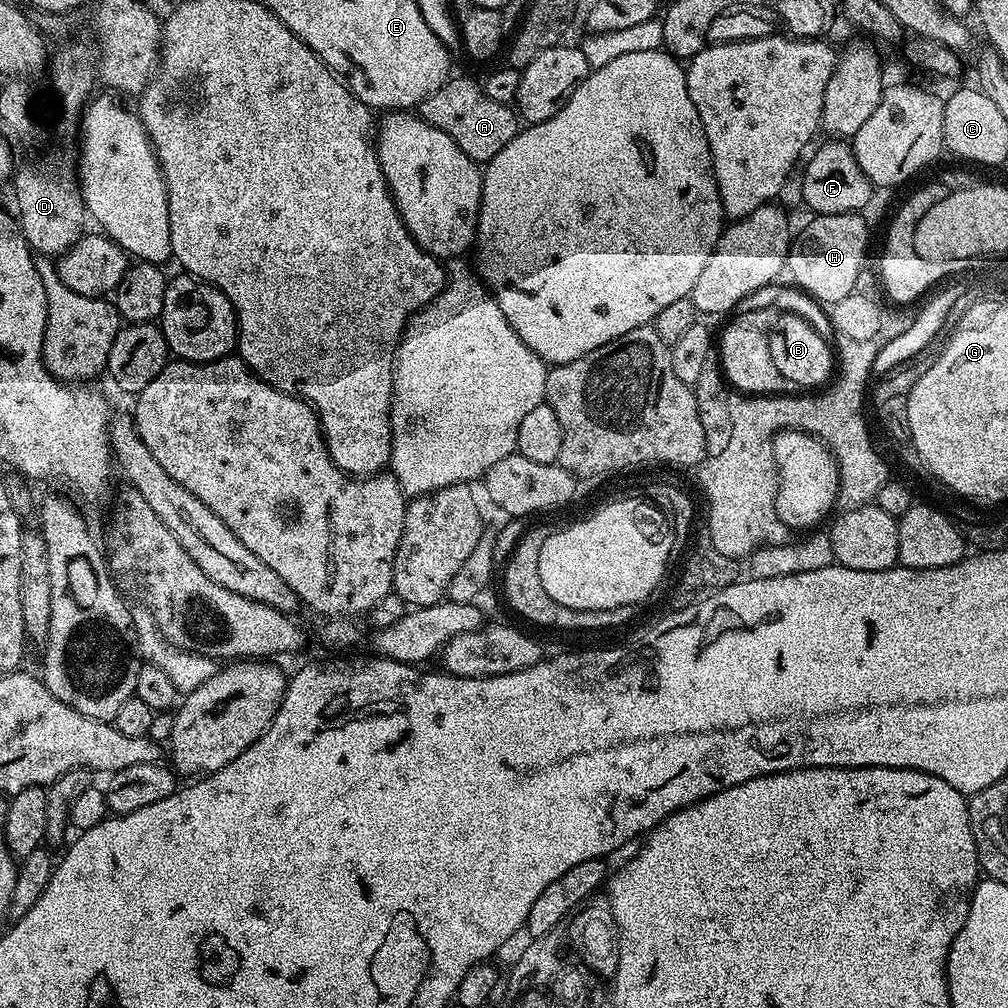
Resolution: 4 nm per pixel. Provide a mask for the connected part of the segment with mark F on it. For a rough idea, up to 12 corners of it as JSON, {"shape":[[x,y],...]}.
{"shape":[[828,138],[802,169],[803,207],[859,213],[874,186],[851,143]]}

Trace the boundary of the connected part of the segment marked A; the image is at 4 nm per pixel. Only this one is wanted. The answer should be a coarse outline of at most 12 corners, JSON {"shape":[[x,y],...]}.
{"shape":[[449,78],[418,115],[477,162],[515,138],[517,113]]}

